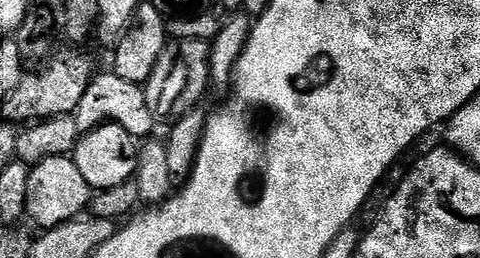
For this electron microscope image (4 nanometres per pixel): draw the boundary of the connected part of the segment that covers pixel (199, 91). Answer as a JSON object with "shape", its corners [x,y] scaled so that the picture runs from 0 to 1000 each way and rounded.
{"shape":[[[371,151],[348,163],[333,236],[325,236],[325,267],[317,267],[317,298],[300,329],[308,422],[317,422],[323,465],[360,484],[388,442],[406,426],[413,399],[442,333],[438,298],[440,171],[421,151]]]}

